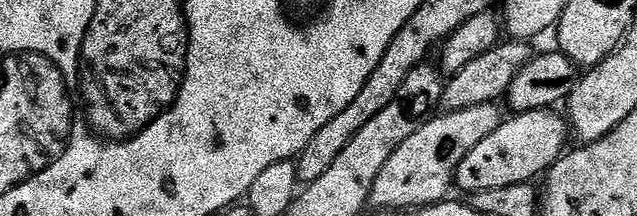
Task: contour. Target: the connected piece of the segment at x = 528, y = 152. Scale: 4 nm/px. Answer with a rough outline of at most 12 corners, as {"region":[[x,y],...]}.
{"region":[[514,113],[467,152],[466,195],[540,179],[566,153],[566,119]]}

